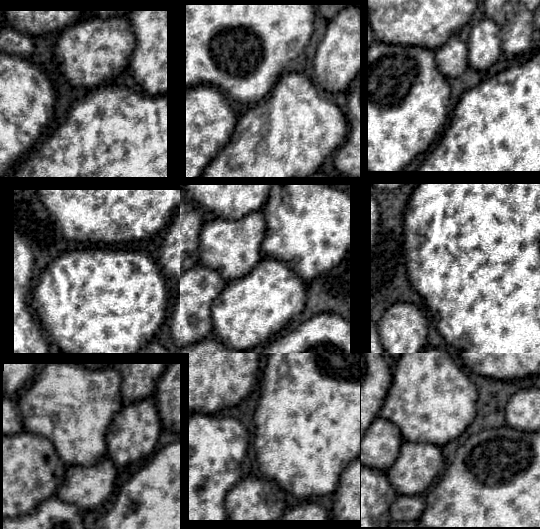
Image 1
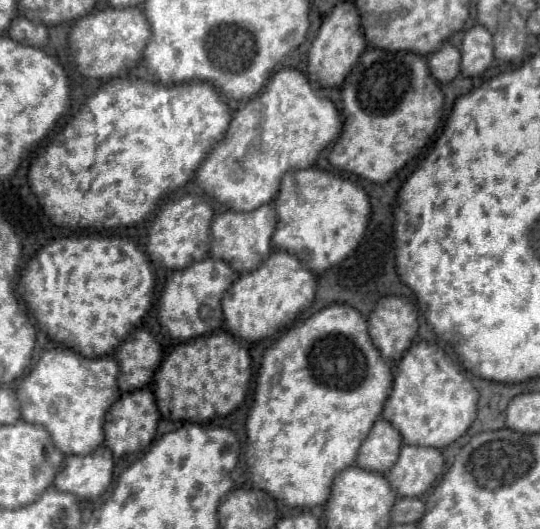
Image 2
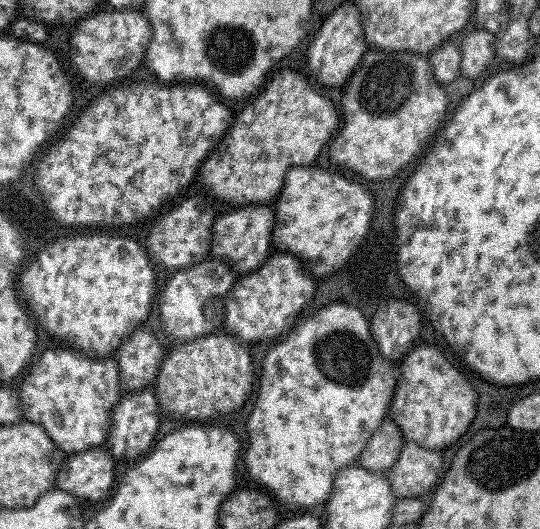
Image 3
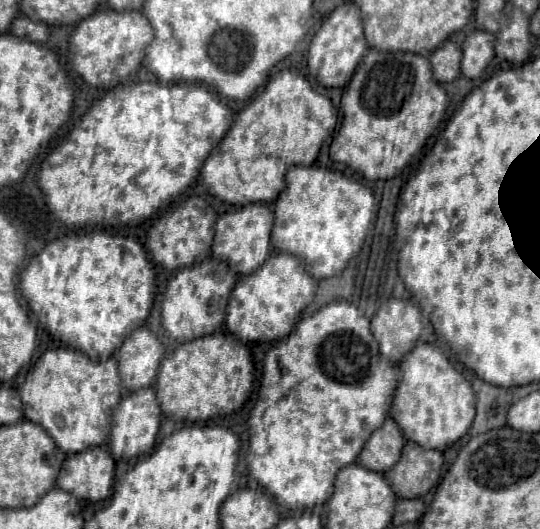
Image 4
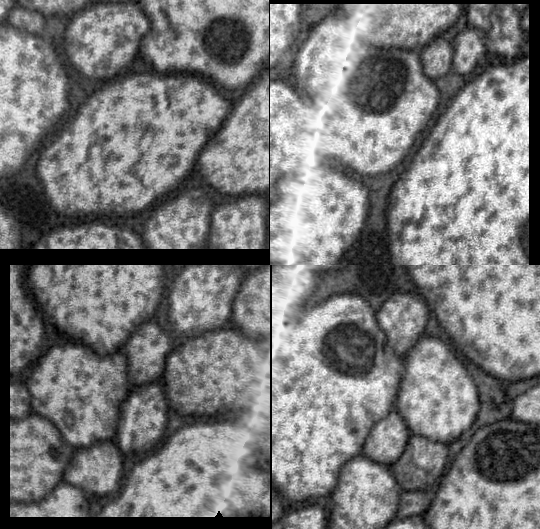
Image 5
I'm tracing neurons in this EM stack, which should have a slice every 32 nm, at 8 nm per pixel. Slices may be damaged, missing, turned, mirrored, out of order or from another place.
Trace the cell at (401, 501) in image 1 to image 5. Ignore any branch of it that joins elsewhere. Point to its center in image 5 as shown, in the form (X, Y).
(412, 504)

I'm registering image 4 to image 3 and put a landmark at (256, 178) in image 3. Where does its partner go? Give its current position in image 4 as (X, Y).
(256, 178)

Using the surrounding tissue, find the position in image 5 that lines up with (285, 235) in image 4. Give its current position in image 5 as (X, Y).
(274, 246)

